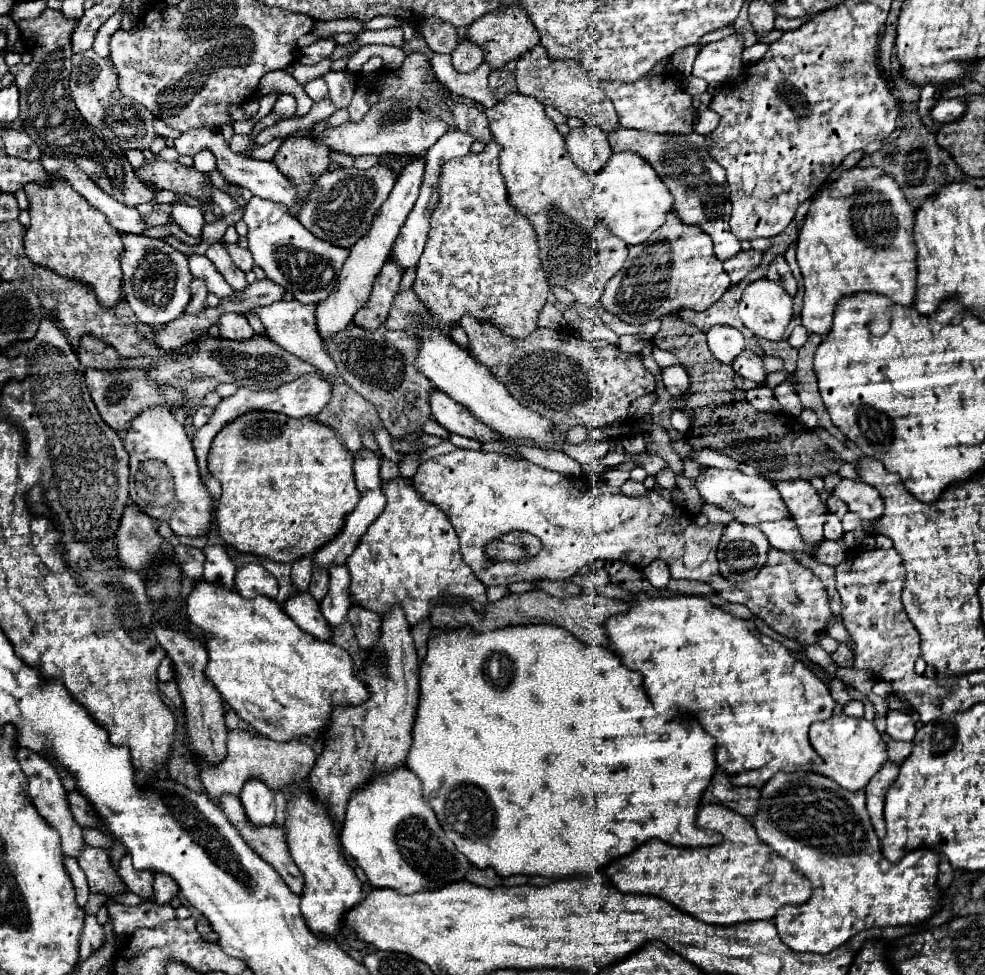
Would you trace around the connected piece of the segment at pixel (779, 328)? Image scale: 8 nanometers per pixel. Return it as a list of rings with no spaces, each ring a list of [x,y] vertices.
[[[756,280],[740,300],[740,320],[756,338],[770,342],[784,340],[792,320],[792,298],[772,280]]]

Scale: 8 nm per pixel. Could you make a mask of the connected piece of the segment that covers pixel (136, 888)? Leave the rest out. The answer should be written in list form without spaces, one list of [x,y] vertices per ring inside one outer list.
[[[124,854],[122,860],[118,862],[118,874],[128,886],[130,892],[142,896],[142,898],[152,898],[152,872],[148,870],[136,870],[132,866],[132,856]]]

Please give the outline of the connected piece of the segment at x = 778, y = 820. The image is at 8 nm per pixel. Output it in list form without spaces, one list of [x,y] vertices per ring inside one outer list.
[[[778,772],[760,792],[760,810],[754,816],[754,828],[760,840],[766,842],[772,850],[776,850],[782,858],[794,862],[798,870],[812,882],[814,890],[812,898],[806,904],[788,906],[788,912],[786,908],[780,908],[774,918],[780,938],[794,952],[828,954],[838,946],[846,944],[862,930],[924,924],[940,910],[944,894],[936,886],[940,866],[938,854],[922,848],[906,854],[898,864],[888,864],[884,856],[880,856],[878,864],[878,836],[870,824],[866,812],[866,794],[862,790],[844,790],[834,780],[814,772]]]

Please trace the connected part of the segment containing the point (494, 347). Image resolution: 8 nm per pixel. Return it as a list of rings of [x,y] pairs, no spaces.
[[[464,316],[460,326],[468,334],[472,356],[490,368],[522,406],[538,412],[560,430],[578,424],[596,430],[630,422],[628,406],[638,396],[650,394],[656,388],[656,378],[644,368],[640,354],[622,352],[606,340],[586,342],[576,338],[568,328],[536,328],[532,336],[512,340],[498,328],[492,328],[492,324],[480,324],[472,316]]]

